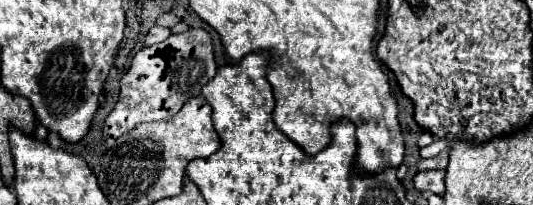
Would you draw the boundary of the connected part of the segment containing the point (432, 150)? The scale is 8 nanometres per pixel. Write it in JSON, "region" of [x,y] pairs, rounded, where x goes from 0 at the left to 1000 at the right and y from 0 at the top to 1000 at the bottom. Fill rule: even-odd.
{"region":[[[816,678],[809,707],[790,727],[790,766],[820,766],[839,707],[842,707],[842,678]]]}

